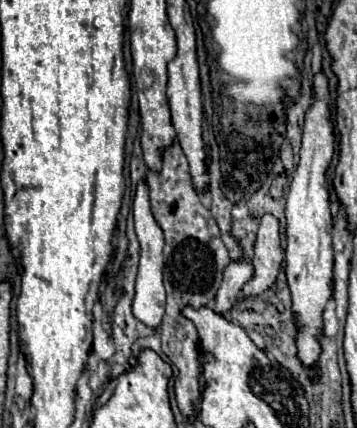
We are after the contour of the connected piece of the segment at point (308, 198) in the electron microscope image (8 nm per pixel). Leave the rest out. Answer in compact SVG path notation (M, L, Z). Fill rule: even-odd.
M320 73L314 77L316 103L306 111L300 163L290 183L290 195L286 203L286 275L292 295L292 311L298 327L296 347L298 359L304 369L316 367L322 347L320 335L324 331L324 309L332 297L332 213L330 193L326 189L326 169L334 155L334 133L328 113L328 81Z

